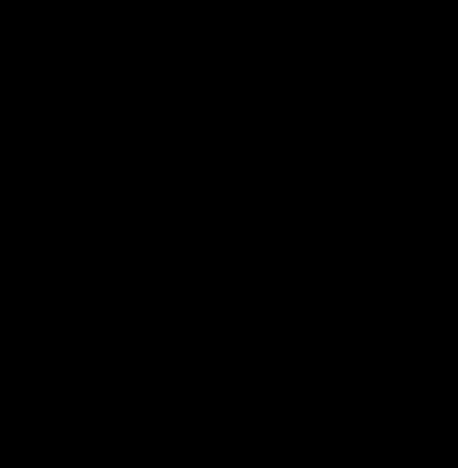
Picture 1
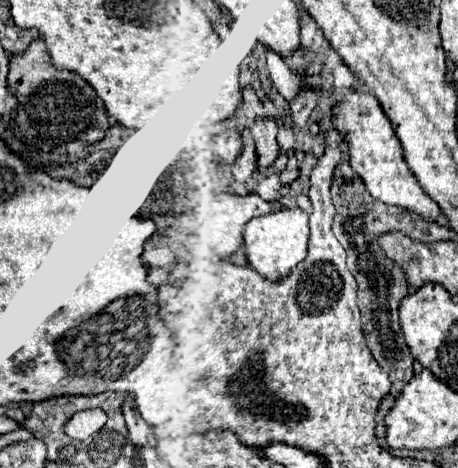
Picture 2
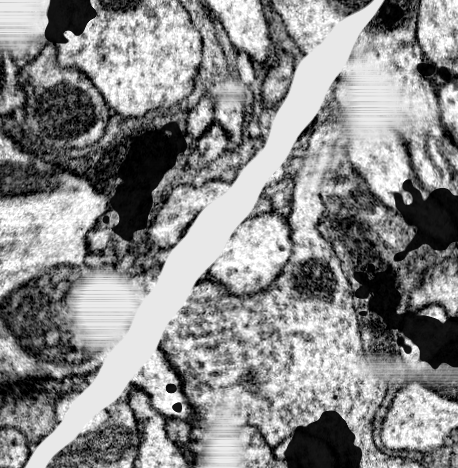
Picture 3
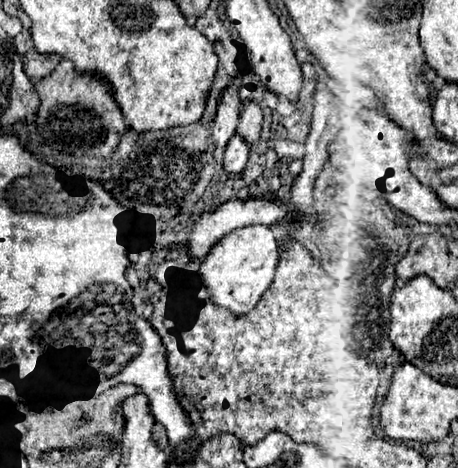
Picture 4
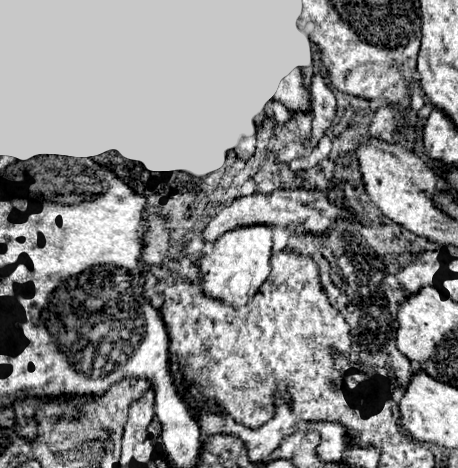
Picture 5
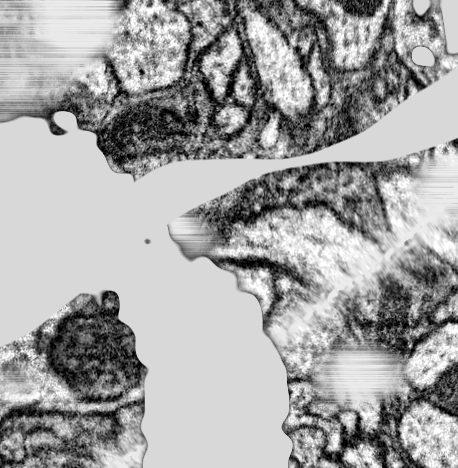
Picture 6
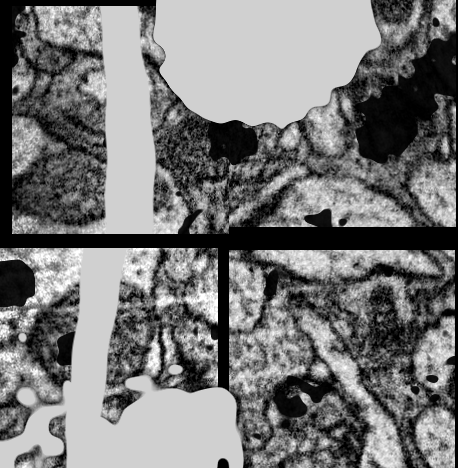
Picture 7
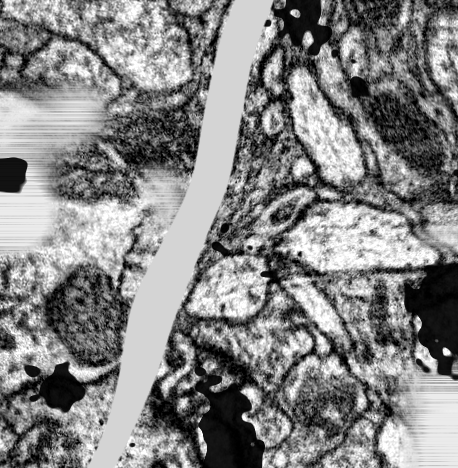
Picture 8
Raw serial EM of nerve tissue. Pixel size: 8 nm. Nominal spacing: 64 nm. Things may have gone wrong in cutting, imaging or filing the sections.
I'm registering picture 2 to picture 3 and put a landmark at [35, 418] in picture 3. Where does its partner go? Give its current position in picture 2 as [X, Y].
[56, 430]

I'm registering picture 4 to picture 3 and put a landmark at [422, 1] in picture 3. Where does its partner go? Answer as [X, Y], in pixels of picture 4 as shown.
[425, 1]

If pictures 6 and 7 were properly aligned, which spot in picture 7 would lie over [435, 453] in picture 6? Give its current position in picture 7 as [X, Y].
[449, 456]

